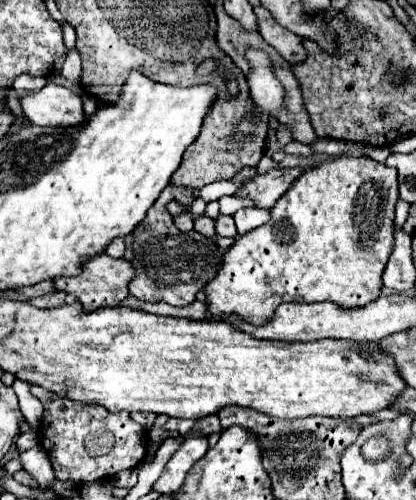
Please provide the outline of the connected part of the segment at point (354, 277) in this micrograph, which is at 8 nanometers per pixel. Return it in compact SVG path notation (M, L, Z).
M334 157L322 161L318 167L306 169L292 185L290 189L276 201L276 205L270 209L270 221L242 237L236 239L236 243L224 253L224 267L220 267L220 275L208 283L204 289L208 295L208 311L218 315L218 313L232 313L238 315L250 323L264 323L264 319L272 317L272 311L282 303L282 301L294 301L294 303L316 303L316 301L334 301L344 307L356 307L370 303L380 295L382 289L382 273L388 263L388 257L394 249L394 207L398 201L398 183L396 183L396 169L386 167L384 163L378 163L370 157Z

